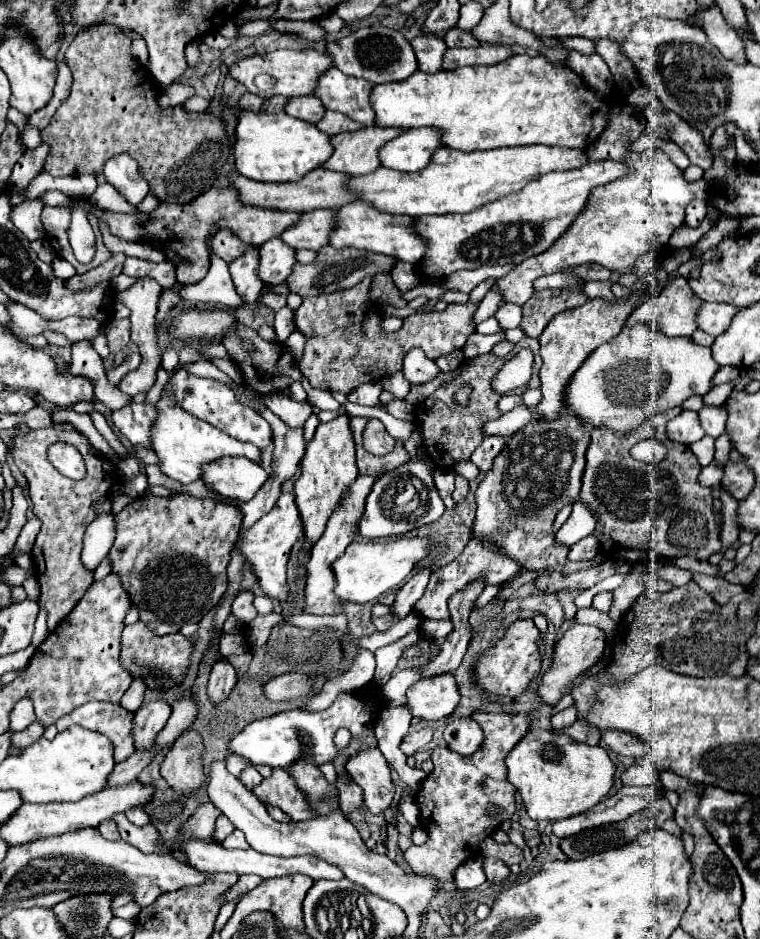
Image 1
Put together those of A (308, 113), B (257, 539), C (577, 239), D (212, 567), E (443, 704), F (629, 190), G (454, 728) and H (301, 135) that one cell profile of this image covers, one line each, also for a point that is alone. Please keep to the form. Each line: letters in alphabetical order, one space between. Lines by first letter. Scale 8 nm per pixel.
A
B
C F
D
E
G
H

